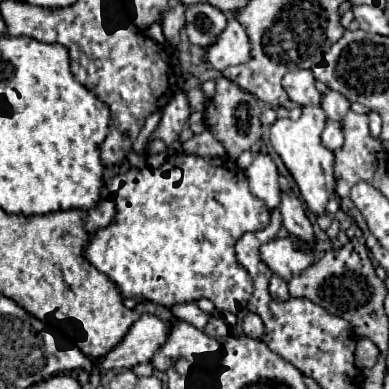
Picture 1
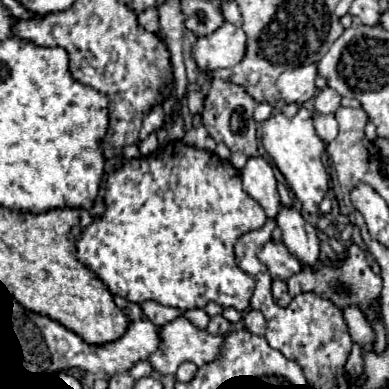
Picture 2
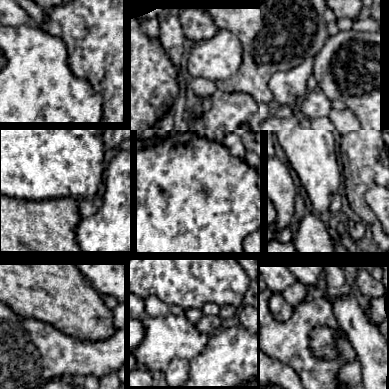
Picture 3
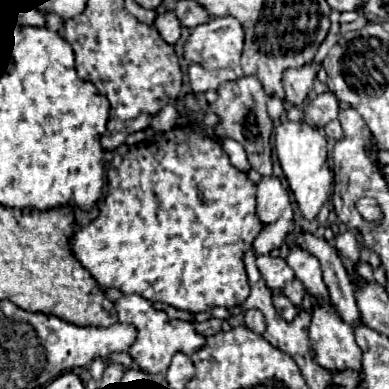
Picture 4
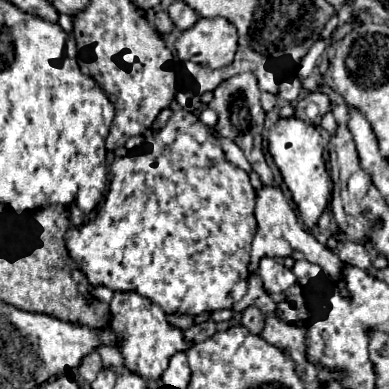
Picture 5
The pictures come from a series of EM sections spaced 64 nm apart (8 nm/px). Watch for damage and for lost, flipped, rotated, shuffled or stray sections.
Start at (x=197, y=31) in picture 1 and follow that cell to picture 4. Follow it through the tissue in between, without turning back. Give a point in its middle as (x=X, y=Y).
(x=191, y=14)

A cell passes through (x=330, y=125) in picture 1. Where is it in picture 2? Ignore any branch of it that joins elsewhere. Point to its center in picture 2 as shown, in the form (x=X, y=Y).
(x=327, y=128)

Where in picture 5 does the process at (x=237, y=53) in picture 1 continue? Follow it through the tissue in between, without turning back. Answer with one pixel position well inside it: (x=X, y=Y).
(x=211, y=41)

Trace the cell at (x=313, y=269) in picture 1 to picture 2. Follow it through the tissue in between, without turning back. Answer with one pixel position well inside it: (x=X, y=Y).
(x=350, y=282)

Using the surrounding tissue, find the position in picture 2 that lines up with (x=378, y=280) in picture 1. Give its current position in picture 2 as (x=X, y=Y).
(x=375, y=278)

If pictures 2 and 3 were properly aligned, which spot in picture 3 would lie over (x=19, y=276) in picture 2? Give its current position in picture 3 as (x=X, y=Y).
(x=13, y=282)

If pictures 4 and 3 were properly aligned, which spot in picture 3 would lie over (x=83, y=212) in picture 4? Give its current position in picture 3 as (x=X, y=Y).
(x=83, y=202)

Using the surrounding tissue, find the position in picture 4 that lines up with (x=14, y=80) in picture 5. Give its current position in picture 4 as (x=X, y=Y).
(x=10, y=84)

